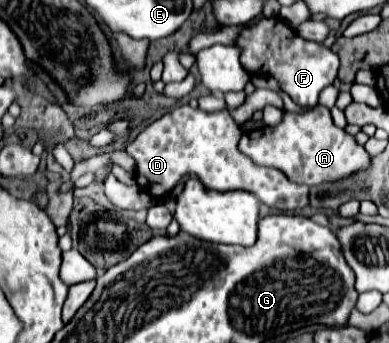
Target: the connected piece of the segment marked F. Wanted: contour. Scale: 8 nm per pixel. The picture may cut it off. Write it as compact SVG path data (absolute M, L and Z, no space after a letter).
M262 18L254 26L244 28L234 46L238 46L240 62L248 74L264 74L272 76L280 82L280 90L286 92L298 106L314 108L318 104L320 92L334 84L338 78L340 58L336 52L318 42L308 42L296 34L292 26L288 26L282 18Z

